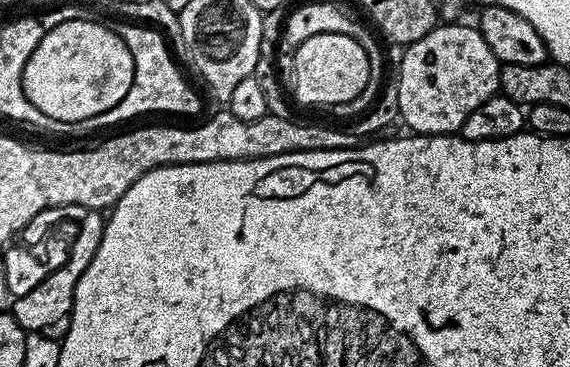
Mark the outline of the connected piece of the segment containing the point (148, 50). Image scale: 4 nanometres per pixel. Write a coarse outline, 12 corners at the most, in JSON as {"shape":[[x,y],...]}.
{"shape":[[116,18],[136,56],[128,100],[92,120],[106,130],[147,112],[192,116],[196,92],[152,28]]}

